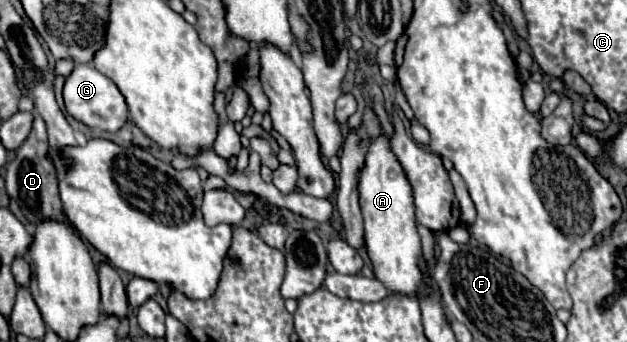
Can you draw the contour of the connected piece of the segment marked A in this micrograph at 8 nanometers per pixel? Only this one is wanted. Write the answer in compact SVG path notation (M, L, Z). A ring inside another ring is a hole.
M378 136L366 154L366 166L360 174L360 208L364 216L364 244L368 258L372 262L376 278L388 288L402 296L414 296L422 282L422 244L416 232L414 218L414 200L410 198L410 182L402 174L402 166L394 154L390 154L388 136Z

